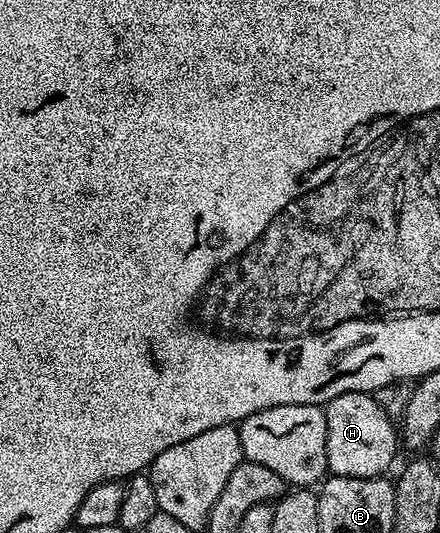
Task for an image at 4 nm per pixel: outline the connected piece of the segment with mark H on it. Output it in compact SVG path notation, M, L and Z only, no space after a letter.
M350 392L330 400L323 407L326 416L326 460L328 470L338 478L379 478L387 475L388 465L396 458L398 430L392 427L388 414L375 402L371 393Z

